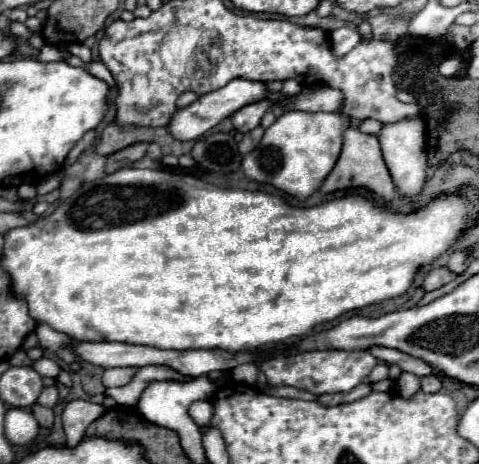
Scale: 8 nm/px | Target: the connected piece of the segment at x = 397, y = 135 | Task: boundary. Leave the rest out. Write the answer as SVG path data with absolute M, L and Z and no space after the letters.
M421 117L403 119L397 123L385 123L379 133L383 157L391 177L401 195L417 195L425 183L425 169L427 169L427 153L425 153L425 123Z

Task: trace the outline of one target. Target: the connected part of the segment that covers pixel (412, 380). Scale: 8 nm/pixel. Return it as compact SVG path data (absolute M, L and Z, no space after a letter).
M401 373L399 381L397 381L397 393L399 393L399 397L411 399L417 391L419 391L419 377L411 375L411 373Z

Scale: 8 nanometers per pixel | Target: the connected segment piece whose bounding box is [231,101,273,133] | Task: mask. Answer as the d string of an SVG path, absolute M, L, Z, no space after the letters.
M259 101L259 103L251 103L243 109L239 109L235 115L231 115L231 121L233 121L233 127L241 133L247 133L251 129L255 129L259 123L261 123L261 117L263 113L271 107L273 103L271 101Z

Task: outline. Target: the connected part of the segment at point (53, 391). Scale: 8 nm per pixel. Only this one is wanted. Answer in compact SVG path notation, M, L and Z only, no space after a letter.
M53 385L53 387L45 387L43 391L41 391L41 395L39 395L39 399L37 399L37 403L39 405L45 405L45 407L53 407L55 403L57 403L57 387Z

